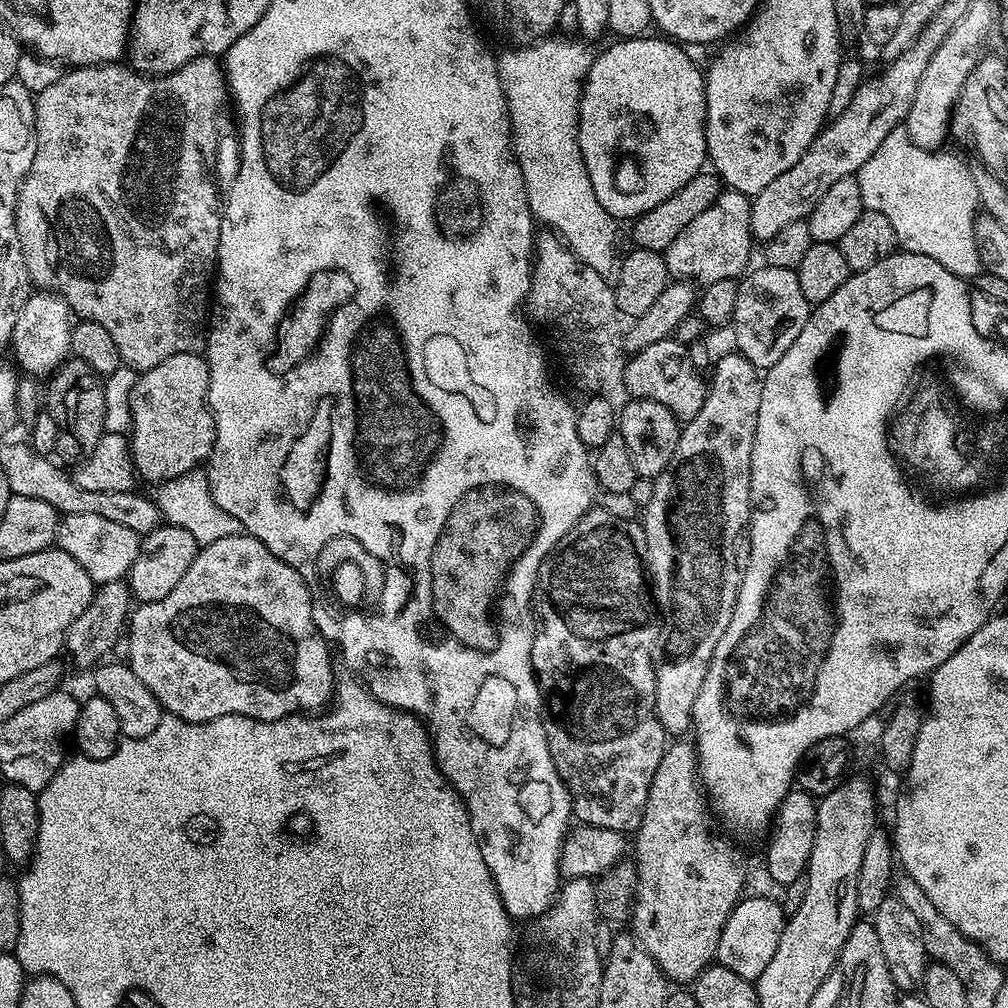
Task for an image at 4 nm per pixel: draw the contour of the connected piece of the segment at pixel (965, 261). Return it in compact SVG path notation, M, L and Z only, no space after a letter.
M901 126L890 130L890 134L886 134L886 138L882 142L882 146L878 146L878 150L874 150L874 154L870 154L870 158L866 161L866 166L862 166L856 176L858 186L862 190L862 202L865 209L869 212L881 212L886 214L890 226L894 226L894 234L896 235L896 243L905 252L913 252L914 254L926 254L926 258L934 258L934 262L938 262L938 266L946 266L946 270L950 270L950 274L961 278L975 278L981 275L982 261L980 258L980 245L978 243L978 220L976 224L976 212L978 213L978 197L976 194L976 178L975 175L959 160L956 156L951 156L948 150L933 150L931 148L923 148L918 146L910 138L907 128Z

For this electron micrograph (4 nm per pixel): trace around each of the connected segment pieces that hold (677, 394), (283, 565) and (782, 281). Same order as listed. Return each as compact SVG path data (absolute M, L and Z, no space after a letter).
M674 338L654 342L654 346L646 346L640 352L631 353L627 357L624 368L624 388L629 397L650 402L662 402L666 410L676 415L677 421L693 420L702 410L702 402L708 393L705 377L686 358L685 345Z
M247 534L239 536L227 536L218 538L213 544L205 544L197 551L190 570L182 577L182 582L166 594L166 598L158 598L158 602L140 604L131 613L126 624L126 640L128 636L128 667L142 678L142 682L158 698L161 708L165 713L176 716L191 724L210 722L214 718L223 716L245 716L255 720L280 720L283 716L295 716L297 714L316 714L329 707L334 696L334 675L332 676L332 656L328 653L329 641L318 630L314 622L314 610L312 609L312 595L306 586L302 574L298 574L296 568L291 568L282 558L272 553L261 540L256 540Z
M760 266L757 272L751 272L739 281L738 302L734 302L730 325L736 331L740 355L757 370L767 370L778 362L778 358L782 358L782 354L786 354L786 350L790 350L794 338L802 334L810 305L806 294L802 294L802 286L798 286L793 269Z

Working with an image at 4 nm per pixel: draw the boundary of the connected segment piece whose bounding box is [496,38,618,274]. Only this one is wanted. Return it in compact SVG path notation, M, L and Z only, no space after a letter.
M545 38L536 41L534 44L525 44L523 46L512 46L507 50L509 52L499 53L496 69L498 70L498 78L502 82L502 90L504 97L508 103L508 113L510 114L510 122L512 123L512 148L516 152L516 161L522 170L522 178L526 182L526 198L528 205L532 211L533 217L541 225L549 224L551 231L555 233L559 239L563 240L564 247L569 252L580 259L588 268L594 269L595 272L608 274L613 271L614 265L617 263L618 255L616 256L616 227L617 221L614 217L604 209L602 202L598 202L598 194L594 194L594 186L590 186L590 174L586 170L586 162L582 158L582 150L578 146L578 122L580 121L580 94L584 86L590 66L594 59L594 52L587 48L589 45L580 38Z

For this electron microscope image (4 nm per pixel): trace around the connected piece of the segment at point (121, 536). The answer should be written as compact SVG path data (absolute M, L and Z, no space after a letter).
M67 514L56 530L56 544L63 552L70 554L90 574L93 585L123 581L134 566L134 558L140 553L142 537L118 522L110 522L98 514Z

